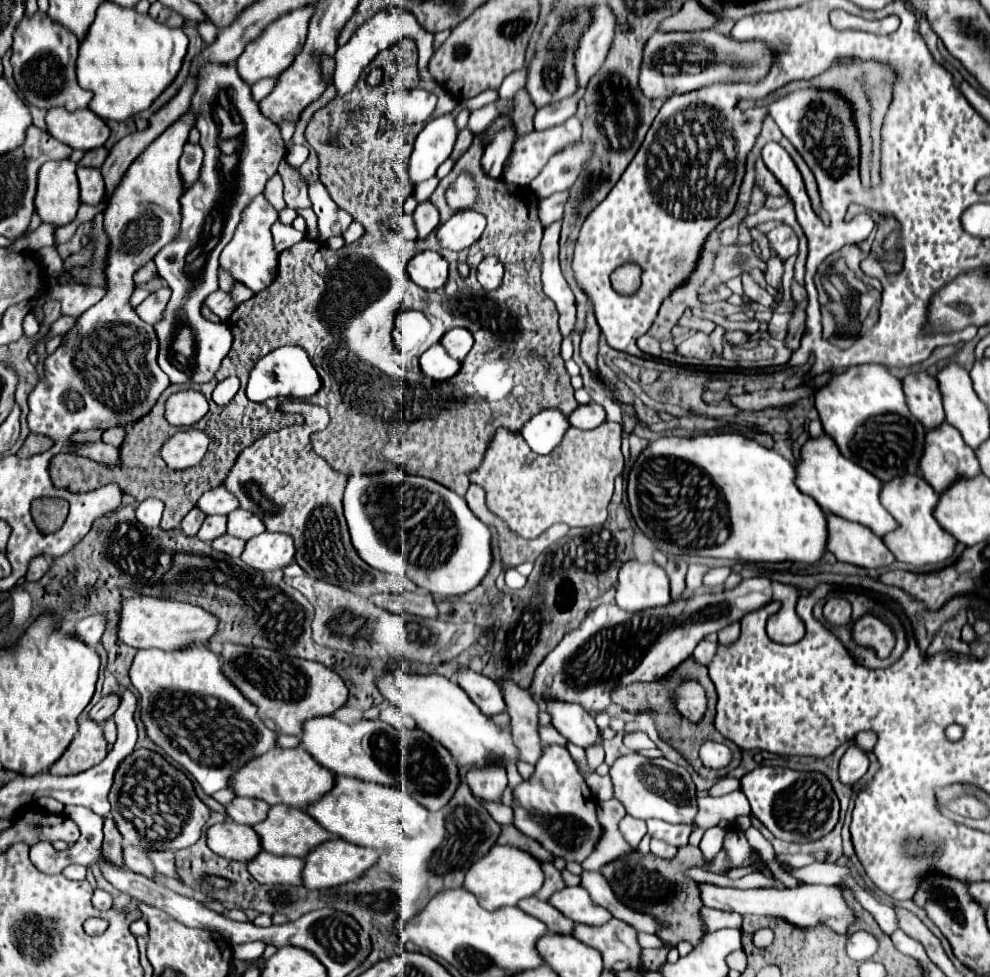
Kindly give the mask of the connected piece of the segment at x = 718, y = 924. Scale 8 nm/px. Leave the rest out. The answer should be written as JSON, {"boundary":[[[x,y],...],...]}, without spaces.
{"boundary":[[[705,907],[705,923],[709,923],[709,931],[717,931],[723,927],[736,927],[741,930],[742,917],[737,913],[725,913],[725,911]]]}

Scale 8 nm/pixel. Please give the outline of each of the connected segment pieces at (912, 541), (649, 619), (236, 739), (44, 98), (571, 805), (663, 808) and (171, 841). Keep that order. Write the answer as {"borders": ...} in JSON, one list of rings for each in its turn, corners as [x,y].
{"borders":[[[[905,475],[901,479],[893,479],[893,483],[883,485],[881,503],[899,521],[899,529],[885,535],[883,541],[897,561],[913,567],[923,567],[923,565],[941,565],[953,557],[957,541],[933,517],[937,501],[939,495],[919,475]]],[[[757,577],[743,579],[733,591],[697,595],[653,611],[625,613],[617,605],[599,605],[589,611],[579,627],[567,633],[563,641],[543,659],[535,671],[529,691],[539,707],[545,707],[549,697],[565,703],[579,703],[587,713],[605,713],[613,703],[611,695],[617,687],[653,683],[665,677],[671,669],[691,657],[693,649],[705,635],[717,633],[739,621],[743,611],[735,607],[735,599],[751,591],[761,591],[769,597],[769,601],[781,601],[783,605],[795,603],[801,597],[801,589],[795,585]]],[[[189,647],[185,651],[161,651],[141,649],[131,665],[131,683],[141,695],[141,719],[147,735],[165,751],[167,757],[175,759],[207,795],[231,785],[231,777],[249,763],[253,757],[277,747],[277,735],[259,719],[257,707],[227,679],[221,669],[221,659],[205,647]]],[[[35,13],[31,19],[25,17],[13,35],[13,55],[11,55],[15,83],[19,87],[19,93],[23,93],[25,103],[45,111],[53,107],[63,107],[67,111],[89,107],[93,93],[81,89],[77,83],[75,73],[77,55],[79,55],[79,41],[69,29],[61,27],[59,23],[51,21],[47,15],[41,13]]],[[[545,745],[533,777],[513,791],[513,799],[513,825],[523,835],[537,839],[555,857],[563,857],[567,863],[583,863],[603,837],[605,829],[597,817],[597,799],[579,773],[573,757],[561,745]]],[[[639,753],[623,755],[611,767],[611,779],[615,785],[615,797],[625,803],[629,815],[637,819],[663,819],[667,823],[693,825],[697,817],[697,787],[691,773],[665,757],[649,759]]],[[[145,747],[135,749],[119,763],[109,803],[111,817],[115,819],[125,843],[143,847],[145,851],[177,851],[197,843],[201,829],[211,815],[211,809],[197,797],[193,781],[163,755]]]]}

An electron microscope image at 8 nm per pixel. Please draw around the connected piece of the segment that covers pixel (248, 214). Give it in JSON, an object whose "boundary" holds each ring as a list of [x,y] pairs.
{"boundary":[[[263,193],[257,195],[245,207],[245,211],[241,215],[241,221],[239,221],[239,225],[235,229],[233,239],[225,245],[225,249],[223,249],[223,253],[219,257],[221,269],[227,271],[239,283],[245,283],[249,289],[253,289],[253,293],[259,293],[265,287],[269,287],[269,283],[273,281],[271,269],[277,269],[279,253],[275,253],[275,249],[273,249],[273,237],[271,237],[273,221],[277,221],[273,205],[265,199]]]}

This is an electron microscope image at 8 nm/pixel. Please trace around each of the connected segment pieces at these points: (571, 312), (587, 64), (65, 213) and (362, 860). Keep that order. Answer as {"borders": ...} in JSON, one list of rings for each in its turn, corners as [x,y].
{"borders":[[[[559,221],[545,229],[541,241],[541,281],[545,295],[557,305],[559,329],[567,337],[575,325],[575,295],[559,267],[559,231]]],[[[599,5],[591,11],[591,21],[585,31],[579,35],[577,49],[575,49],[575,75],[579,87],[585,87],[591,79],[593,71],[601,67],[613,39],[615,29],[615,15],[607,5]]],[[[47,161],[39,169],[35,211],[43,223],[67,225],[79,209],[79,185],[73,161]]],[[[335,839],[333,843],[323,843],[323,847],[315,847],[307,857],[305,857],[305,869],[303,869],[303,885],[313,891],[321,889],[331,889],[339,887],[351,881],[357,881],[363,877],[367,869],[371,869],[379,861],[379,853],[361,845],[353,845],[345,839]]]]}

